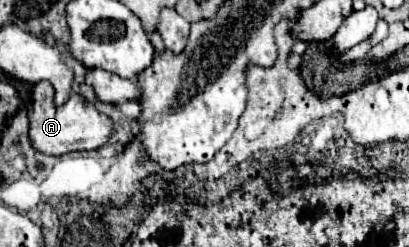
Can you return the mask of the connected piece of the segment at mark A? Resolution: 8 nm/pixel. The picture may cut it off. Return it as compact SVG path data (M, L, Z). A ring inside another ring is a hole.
M40 81L32 89L32 105L30 105L30 139L32 145L46 155L64 155L70 151L88 151L102 147L114 127L108 115L100 113L92 103L88 103L82 95L72 93L70 99L62 105L54 105L54 87L46 81Z

